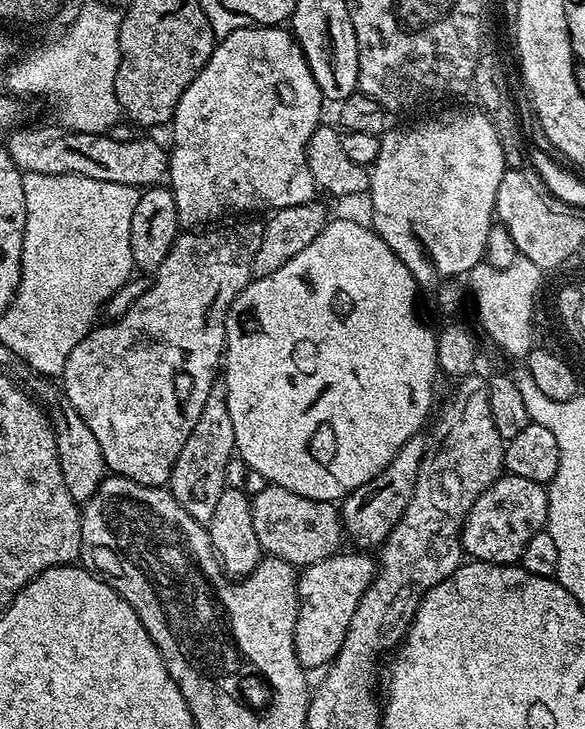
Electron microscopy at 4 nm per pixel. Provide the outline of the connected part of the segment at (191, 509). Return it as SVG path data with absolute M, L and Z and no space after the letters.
M217 382L213 384L210 394L206 394L206 406L202 406L202 414L198 414L198 422L194 422L194 430L186 438L167 483L178 506L182 506L190 518L202 525L207 526L210 518L214 518L216 503L218 498L222 498L226 487L227 464L235 452L234 422L230 422L226 386Z

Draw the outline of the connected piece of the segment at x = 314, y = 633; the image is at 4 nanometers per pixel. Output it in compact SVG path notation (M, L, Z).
M341 550L330 558L307 565L299 573L296 585L298 586L298 595L300 595L300 609L294 626L294 650L298 654L298 662L306 670L320 667L323 669L332 663L338 650L342 650L346 630L350 630L350 618L354 618L354 610L358 610L358 602L362 602L362 594L366 594L370 582L376 576L377 561L373 557L371 560L368 557L371 555L365 554L363 551L351 551Z

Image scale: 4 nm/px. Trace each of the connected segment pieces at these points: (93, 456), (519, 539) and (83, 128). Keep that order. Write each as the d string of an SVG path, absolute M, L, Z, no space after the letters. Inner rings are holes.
M40 382L34 391L37 401L45 409L50 410L50 419L52 422L52 432L56 436L56 445L58 446L58 462L62 470L62 482L66 482L66 490L70 490L70 498L74 498L76 503L83 506L86 501L98 490L106 475L106 465L102 458L102 446L98 446L98 438L90 434L90 426L82 422L82 418L70 406L67 400L62 398L62 392L55 383Z
M502 474L470 506L460 531L460 547L472 560L487 564L516 564L526 542L545 531L548 522L548 489L530 478Z
M82 5L72 29L61 40L44 44L34 49L21 64L11 65L7 91L20 98L49 96L56 100L59 123L69 132L107 133L122 120L120 103L114 94L114 78L120 65L118 34L121 15L119 7Z

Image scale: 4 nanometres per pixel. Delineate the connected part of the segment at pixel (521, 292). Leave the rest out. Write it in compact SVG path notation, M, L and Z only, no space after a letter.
M517 256L503 270L480 261L466 274L481 326L508 358L513 358L520 350L522 330L528 324L532 309L538 304L536 298L540 292L542 276L543 269L521 256Z

